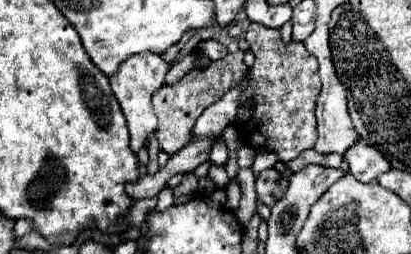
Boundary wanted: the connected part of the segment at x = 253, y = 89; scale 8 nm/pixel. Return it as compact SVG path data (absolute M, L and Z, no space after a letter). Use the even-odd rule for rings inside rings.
M251 23L245 31L245 39L251 41L249 45L255 63L249 69L249 83L241 91L239 107L245 107L251 113L251 121L237 125L237 129L243 139L249 135L249 145L255 149L269 149L277 155L277 161L287 163L305 149L313 149L317 139L315 103L321 91L317 59L307 53L303 43L291 41L289 45L283 45L279 29L261 23ZM249 125L251 129L245 129Z

